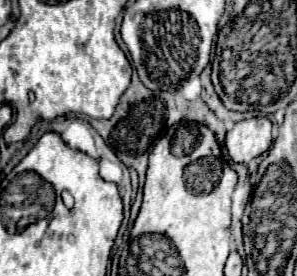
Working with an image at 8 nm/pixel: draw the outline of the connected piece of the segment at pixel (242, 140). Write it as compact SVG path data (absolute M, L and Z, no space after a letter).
M251 117L245 121L239 121L225 139L229 157L235 163L249 163L251 159L263 155L271 143L273 123L269 117Z

